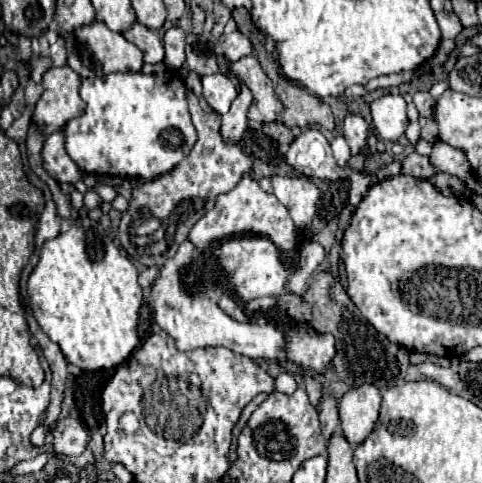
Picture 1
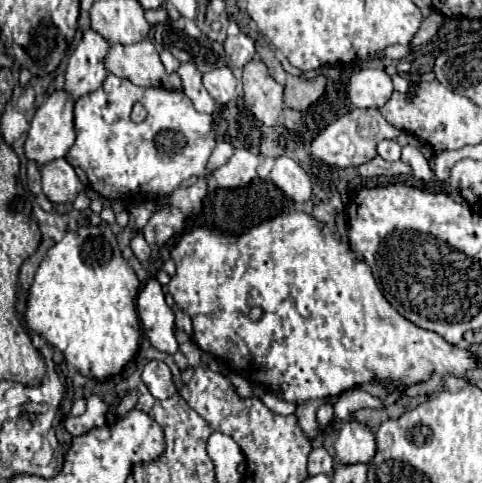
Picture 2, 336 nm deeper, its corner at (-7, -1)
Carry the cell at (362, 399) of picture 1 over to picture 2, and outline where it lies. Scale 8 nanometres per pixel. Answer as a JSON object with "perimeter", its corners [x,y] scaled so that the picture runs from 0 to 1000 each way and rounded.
{"perimeter":[[[726,867],[710,876],[701,909],[693,917],[697,954],[722,959],[763,959],[780,938],[780,909],[772,884]]]}

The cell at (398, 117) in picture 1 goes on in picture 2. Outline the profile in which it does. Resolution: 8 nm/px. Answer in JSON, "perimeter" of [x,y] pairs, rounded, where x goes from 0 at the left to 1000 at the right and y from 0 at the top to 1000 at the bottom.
{"perimeter":[[[747,139],[730,151],[722,205],[743,226],[793,226],[813,201],[809,155],[788,139]]]}

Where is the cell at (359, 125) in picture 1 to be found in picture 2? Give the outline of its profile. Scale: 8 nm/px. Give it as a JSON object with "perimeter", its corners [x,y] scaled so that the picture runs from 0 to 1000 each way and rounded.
{"perimeter":[[[793,288],[793,292],[784,296],[780,313],[784,313],[784,321],[788,321],[793,329],[801,329],[801,333],[826,333],[834,304],[830,304],[830,296],[822,296],[817,288]]]}

